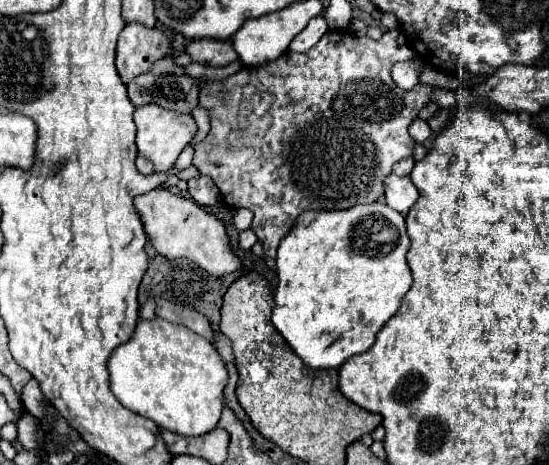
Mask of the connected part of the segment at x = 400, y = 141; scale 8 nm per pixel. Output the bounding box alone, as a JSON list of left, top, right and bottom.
[193,29,435,259]

